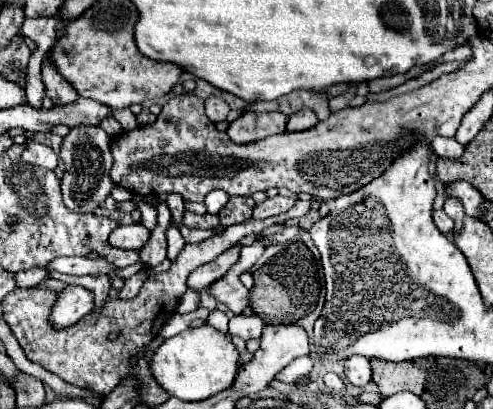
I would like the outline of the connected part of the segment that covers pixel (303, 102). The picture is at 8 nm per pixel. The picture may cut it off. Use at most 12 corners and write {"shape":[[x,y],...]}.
{"shape":[[297,89],[275,101],[259,101],[251,111],[285,115],[309,107],[323,121],[329,117],[327,95]]}

